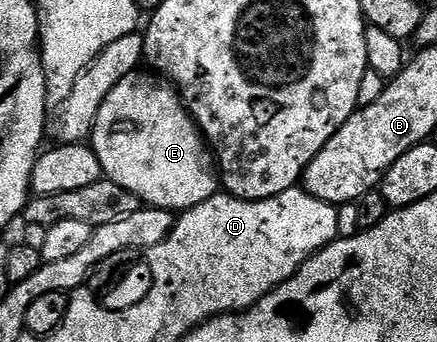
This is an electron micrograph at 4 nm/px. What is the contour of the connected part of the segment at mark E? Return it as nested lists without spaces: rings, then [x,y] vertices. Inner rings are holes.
[[[143,71],[130,72],[128,76],[121,78],[121,82],[117,82],[117,86],[113,86],[113,90],[109,90],[109,98],[105,98],[101,110],[97,110],[89,143],[101,162],[106,179],[117,182],[117,186],[125,186],[129,194],[137,194],[144,205],[182,214],[188,208],[216,195],[221,188],[221,177],[213,167],[213,160],[199,125],[187,113],[178,91],[166,79],[150,71]]]

